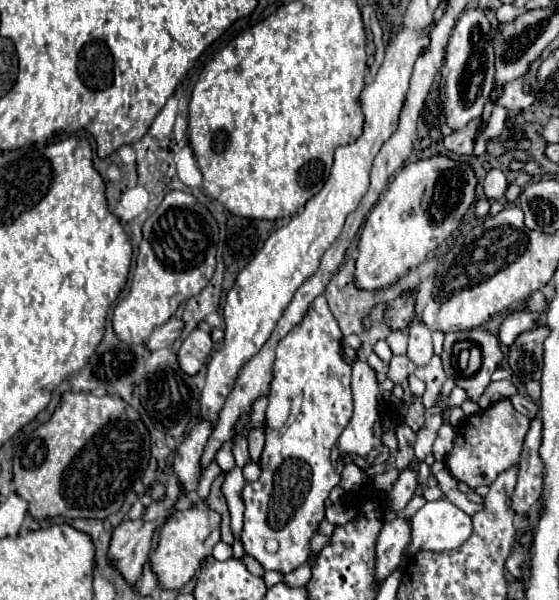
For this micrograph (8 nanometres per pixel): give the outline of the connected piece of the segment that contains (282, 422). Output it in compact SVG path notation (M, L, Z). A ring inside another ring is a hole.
M324 293L310 303L302 323L294 327L276 347L274 361L274 379L270 381L270 403L266 409L266 445L258 459L260 477L252 483L246 483L242 489L244 501L244 529L240 541L244 545L246 555L254 557L266 571L292 573L306 561L314 565L316 555L310 557L310 537L318 531L320 521L324 519L324 499L338 485L340 477L336 475L330 463L330 449L336 445L340 433L348 425L352 417L352 393L350 393L350 365L342 359L342 333L338 323L328 309ZM268 539L276 539L280 543L276 553L268 553L264 543Z

